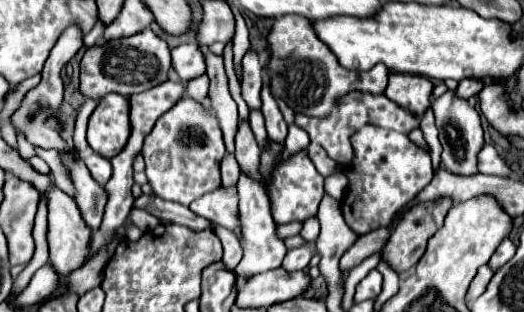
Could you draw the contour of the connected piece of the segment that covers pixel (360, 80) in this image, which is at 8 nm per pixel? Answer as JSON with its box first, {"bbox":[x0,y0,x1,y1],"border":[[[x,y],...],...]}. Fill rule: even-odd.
{"bbox":[267,16,389,116],"border":[[[281,16],[273,24],[273,30],[267,38],[271,50],[267,68],[273,96],[283,98],[293,108],[293,112],[323,116],[331,112],[337,98],[351,90],[383,94],[389,76],[387,66],[373,66],[363,74],[359,74],[357,70],[343,70],[335,54],[331,54],[329,46],[325,42],[319,42],[319,36],[315,34],[315,30],[311,30],[311,22],[313,20],[303,16]]]}

